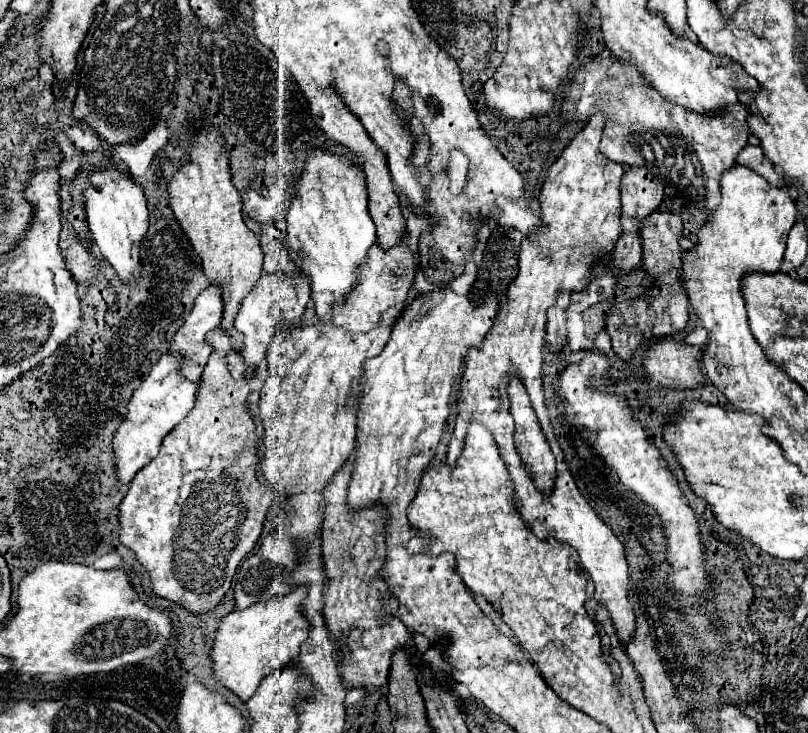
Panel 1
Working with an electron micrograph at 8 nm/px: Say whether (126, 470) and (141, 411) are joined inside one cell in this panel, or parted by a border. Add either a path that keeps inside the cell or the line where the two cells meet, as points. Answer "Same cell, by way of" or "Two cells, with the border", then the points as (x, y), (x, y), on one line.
Same cell, by way of (126, 463)

